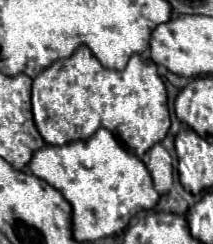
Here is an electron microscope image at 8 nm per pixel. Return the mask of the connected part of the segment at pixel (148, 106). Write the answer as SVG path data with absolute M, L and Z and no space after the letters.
M84 45L78 47L70 57L54 61L46 71L42 71L34 79L32 113L36 115L34 119L36 127L48 145L66 145L74 139L88 139L94 131L98 131L100 127L106 127L136 157L142 157L152 145L160 143L170 129L166 87L152 61L146 61L140 55L132 55L126 69L114 71L114 69L102 67L100 61L94 57L94 53Z

